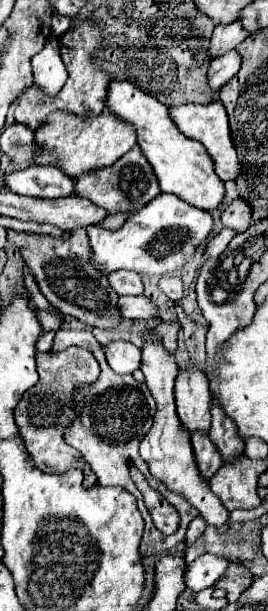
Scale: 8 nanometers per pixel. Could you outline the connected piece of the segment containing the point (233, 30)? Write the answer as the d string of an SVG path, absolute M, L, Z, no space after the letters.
M235 19L229 25L217 25L211 37L211 45L209 45L209 55L211 57L219 57L225 55L227 51L235 49L245 37L249 37L249 33L245 31L241 19Z

